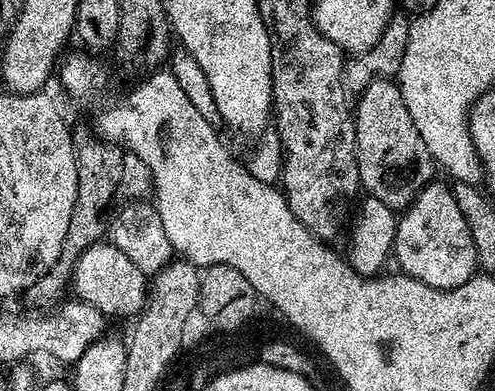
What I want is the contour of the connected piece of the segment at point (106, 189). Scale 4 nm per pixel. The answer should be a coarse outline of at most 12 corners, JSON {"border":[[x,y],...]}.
{"border":[[74,126],[78,192],[58,260],[26,292],[44,312],[65,301],[78,256],[123,178],[125,153]]}

